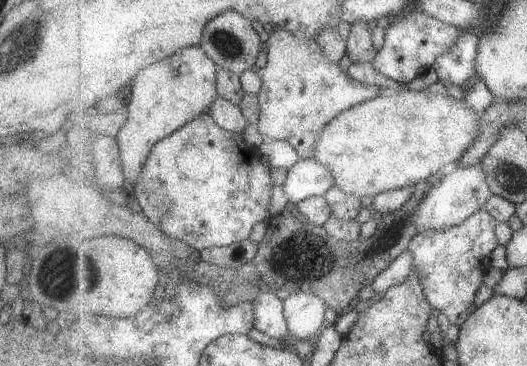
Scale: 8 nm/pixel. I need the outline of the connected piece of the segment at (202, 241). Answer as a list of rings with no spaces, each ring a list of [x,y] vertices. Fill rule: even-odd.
[[[204,113],[156,143],[138,184],[133,186],[133,194],[143,214],[160,230],[203,251],[244,241],[258,222],[272,218],[268,205],[273,187],[270,168],[264,166],[261,148],[248,144],[243,133],[222,128],[212,115]]]

